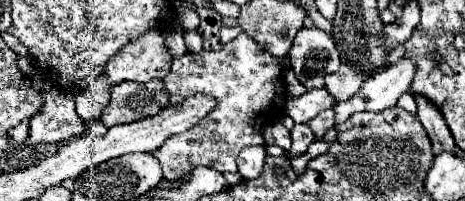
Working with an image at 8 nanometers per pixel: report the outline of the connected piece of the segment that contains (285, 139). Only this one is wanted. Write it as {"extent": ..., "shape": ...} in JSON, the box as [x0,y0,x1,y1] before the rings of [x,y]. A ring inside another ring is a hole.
{"extent":[263,122,291,152],"shape":[[[281,122],[267,124],[267,126],[263,128],[263,138],[265,138],[265,144],[277,144],[277,146],[281,146],[285,152],[287,152],[289,146],[291,146],[291,132],[289,132]]]}

